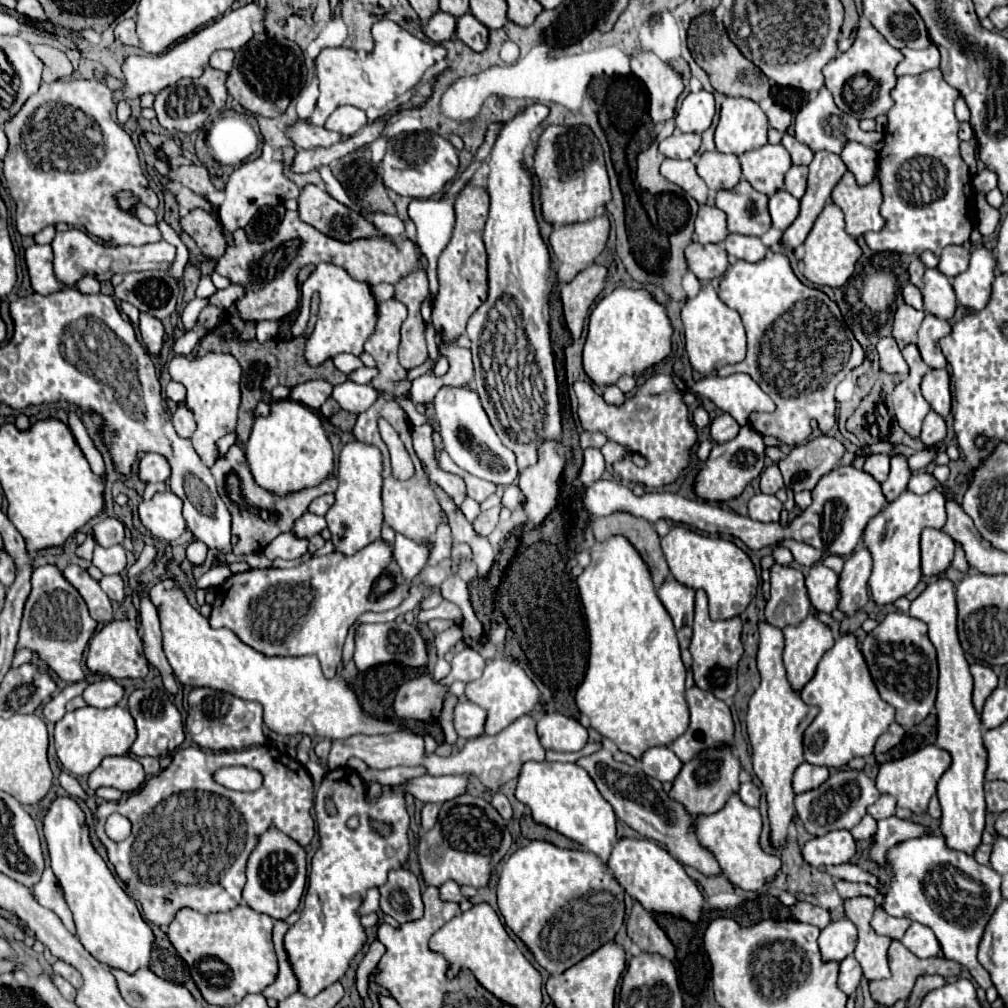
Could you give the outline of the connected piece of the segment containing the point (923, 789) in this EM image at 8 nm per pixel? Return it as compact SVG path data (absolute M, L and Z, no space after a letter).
M929 744L905 758L881 764L877 772L877 780L875 780L877 790L881 794L891 794L897 800L899 808L911 810L913 814L923 814L927 812L929 798L937 792L937 780L949 768L949 764L951 764L951 756L945 750L937 748L935 744Z

